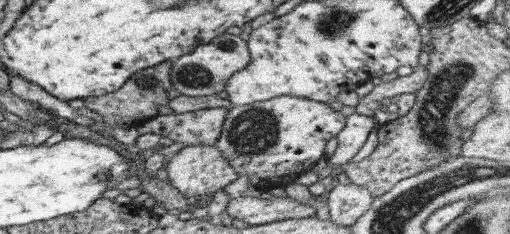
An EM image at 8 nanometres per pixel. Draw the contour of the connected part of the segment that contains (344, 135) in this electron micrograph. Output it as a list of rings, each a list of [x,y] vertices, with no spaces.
[[[357,113],[345,117],[345,124],[340,132],[335,136],[338,140],[336,151],[327,160],[327,169],[344,166],[351,161],[360,147],[366,142],[370,134],[370,129],[375,123],[371,117],[358,115]]]

